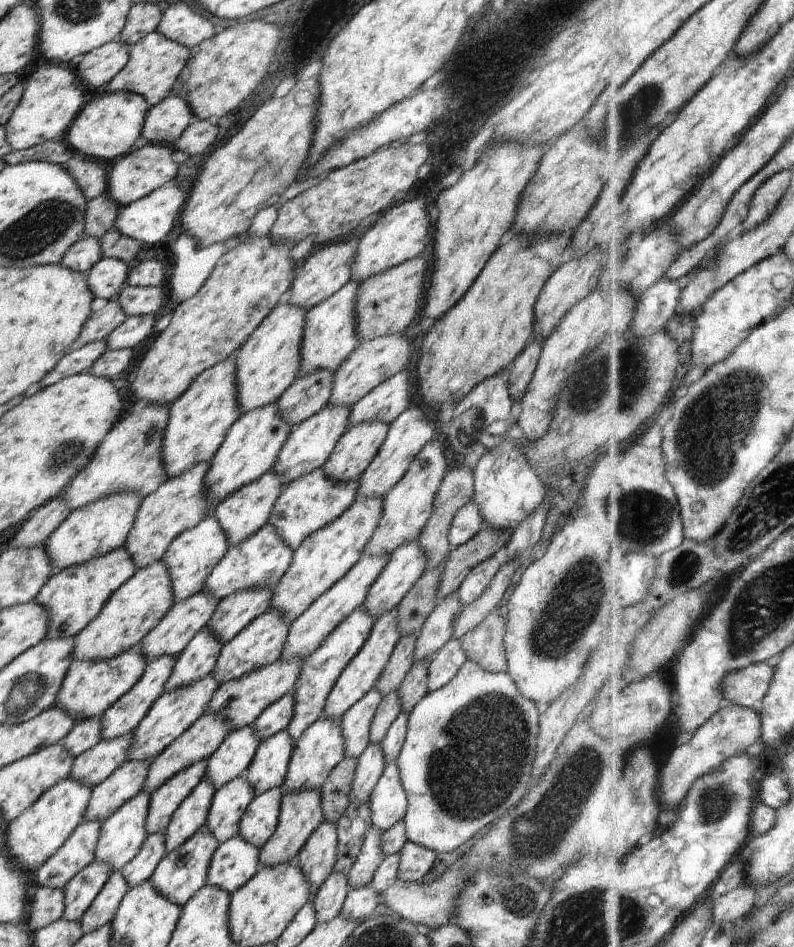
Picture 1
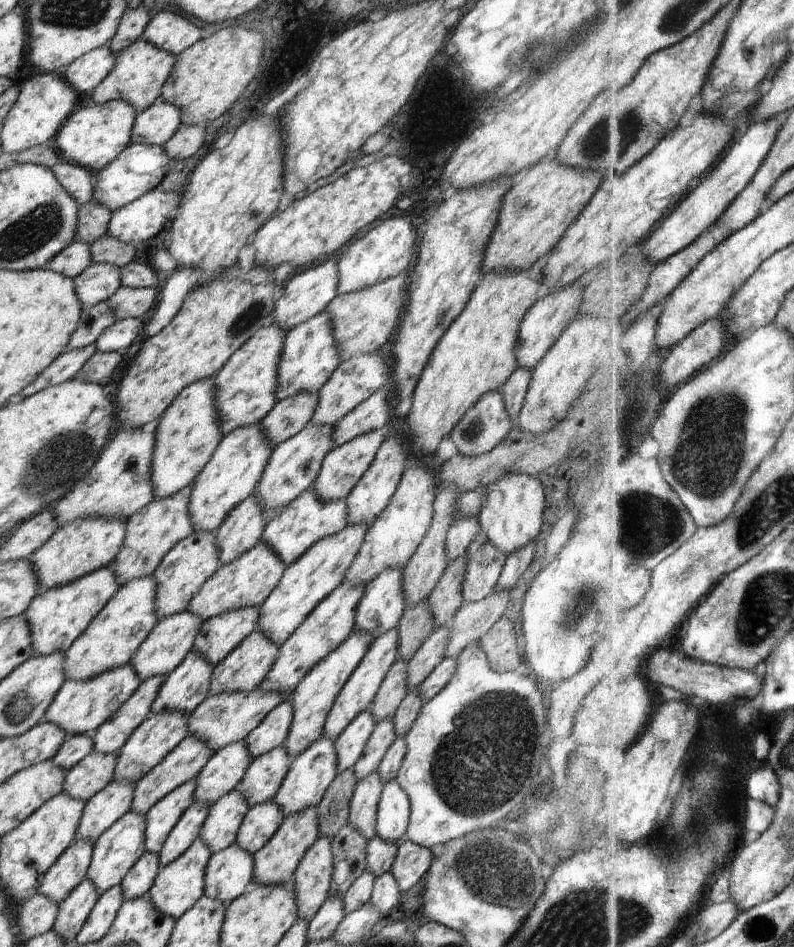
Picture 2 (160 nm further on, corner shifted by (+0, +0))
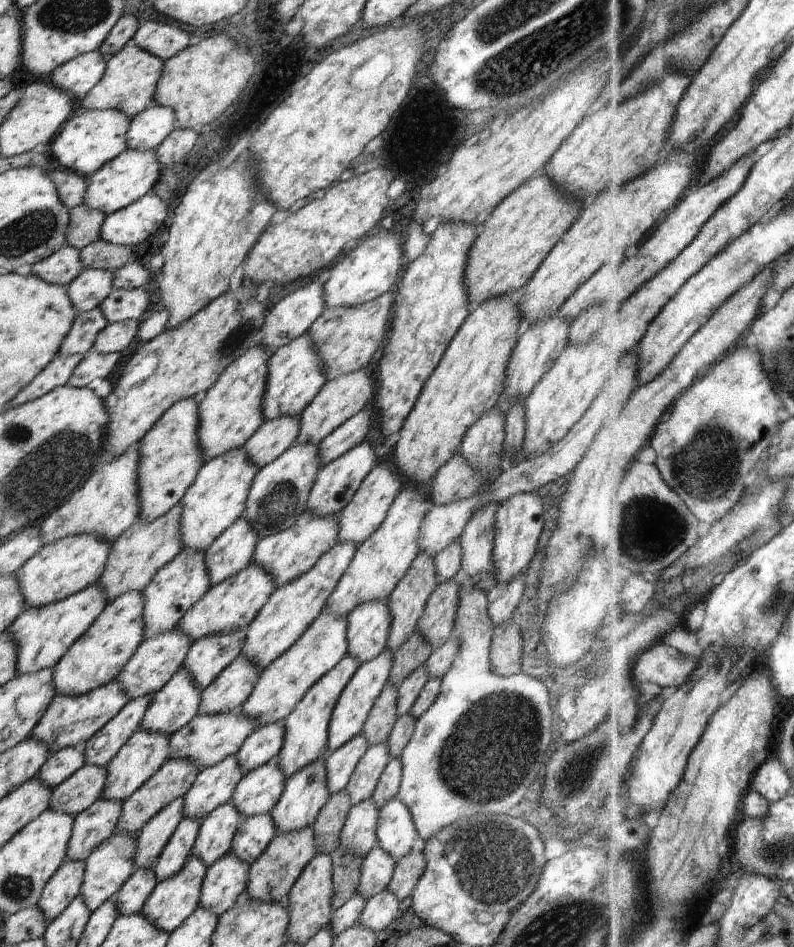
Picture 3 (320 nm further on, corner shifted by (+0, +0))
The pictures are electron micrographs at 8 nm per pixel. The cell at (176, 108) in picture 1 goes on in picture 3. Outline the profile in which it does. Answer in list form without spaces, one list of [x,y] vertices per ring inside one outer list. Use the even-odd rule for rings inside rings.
[[[155,103],[130,120],[126,145],[135,150],[155,150],[177,128],[174,110]]]

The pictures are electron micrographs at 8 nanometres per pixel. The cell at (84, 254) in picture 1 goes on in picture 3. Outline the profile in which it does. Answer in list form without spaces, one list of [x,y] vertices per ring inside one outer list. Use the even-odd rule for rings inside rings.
[[[64,245],[48,258],[30,266],[26,272],[42,278],[49,284],[67,286],[83,269],[80,249]]]

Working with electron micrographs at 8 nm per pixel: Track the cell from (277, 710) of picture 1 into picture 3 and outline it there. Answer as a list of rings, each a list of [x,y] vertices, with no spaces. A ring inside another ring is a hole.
[[[283,720],[256,728],[235,755],[242,770],[248,773],[279,755],[284,744],[285,732]]]

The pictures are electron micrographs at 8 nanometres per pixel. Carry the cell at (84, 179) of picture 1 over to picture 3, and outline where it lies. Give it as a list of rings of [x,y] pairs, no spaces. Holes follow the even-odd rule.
[[[56,168],[49,173],[49,178],[54,182],[60,202],[69,210],[80,206],[86,198],[88,179],[74,170]]]

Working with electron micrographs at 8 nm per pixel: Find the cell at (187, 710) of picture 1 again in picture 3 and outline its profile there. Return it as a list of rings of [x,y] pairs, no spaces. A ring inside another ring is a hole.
[[[140,728],[116,757],[107,765],[108,776],[101,798],[124,803],[139,787],[142,787],[170,759],[170,734],[150,732]]]

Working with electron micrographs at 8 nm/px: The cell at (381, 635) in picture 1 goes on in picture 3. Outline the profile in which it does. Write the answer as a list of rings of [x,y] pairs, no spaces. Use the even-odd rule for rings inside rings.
[[[384,648],[376,658],[360,664],[358,670],[334,706],[334,711],[330,718],[329,728],[328,728],[328,744],[327,749],[331,752],[338,750],[342,744],[350,742],[358,732],[362,731],[363,725],[366,723],[366,718],[374,705],[374,700],[380,696],[384,686],[388,682],[390,676],[390,670],[392,668],[393,653],[392,650]]]

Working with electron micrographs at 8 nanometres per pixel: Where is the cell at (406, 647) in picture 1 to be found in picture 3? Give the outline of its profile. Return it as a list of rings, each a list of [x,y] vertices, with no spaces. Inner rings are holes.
[[[386,684],[380,696],[374,700],[374,705],[361,731],[370,746],[376,746],[380,742],[387,741],[396,723],[398,717],[398,712],[396,712],[398,689],[399,686]]]

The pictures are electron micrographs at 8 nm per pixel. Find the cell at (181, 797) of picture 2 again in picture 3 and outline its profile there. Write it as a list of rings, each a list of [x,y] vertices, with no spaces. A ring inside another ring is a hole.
[[[184,796],[170,802],[154,818],[150,818],[150,821],[146,822],[137,835],[138,850],[134,856],[136,868],[153,868],[155,866],[162,850],[184,818],[182,810],[184,810]]]

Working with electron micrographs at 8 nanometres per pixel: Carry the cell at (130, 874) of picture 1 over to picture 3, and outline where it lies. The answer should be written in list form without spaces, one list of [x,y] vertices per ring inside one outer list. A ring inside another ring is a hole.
[[[136,868],[134,874],[124,882],[124,885],[114,896],[118,915],[141,912],[156,884],[158,882],[153,868]]]

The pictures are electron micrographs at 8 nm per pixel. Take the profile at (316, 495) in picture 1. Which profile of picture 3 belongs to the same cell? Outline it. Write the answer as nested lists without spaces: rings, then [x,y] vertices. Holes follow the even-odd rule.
[[[304,510],[304,514],[300,514],[300,518],[288,530],[282,530],[278,534],[259,540],[252,563],[256,566],[264,566],[268,570],[268,574],[276,582],[276,588],[284,586],[286,582],[292,582],[292,578],[306,574],[318,562],[318,556],[326,554],[330,548],[334,548],[339,543],[338,530],[338,515],[319,516],[310,510]]]

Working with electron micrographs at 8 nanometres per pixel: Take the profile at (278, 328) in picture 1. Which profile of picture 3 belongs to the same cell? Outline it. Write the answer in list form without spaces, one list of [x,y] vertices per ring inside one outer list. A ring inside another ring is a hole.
[[[261,344],[246,350],[246,353],[238,360],[234,360],[220,374],[218,381],[214,382],[214,385],[200,396],[198,437],[202,450],[202,462],[206,463],[212,458],[216,459],[216,456],[224,454],[226,450],[244,447],[244,444],[263,424],[262,400],[264,400],[266,392],[268,362],[270,362],[271,356],[271,350]]]

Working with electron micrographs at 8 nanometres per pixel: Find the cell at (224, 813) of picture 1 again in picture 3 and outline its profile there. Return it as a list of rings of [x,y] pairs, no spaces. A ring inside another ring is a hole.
[[[231,801],[212,810],[203,819],[191,854],[198,856],[206,867],[227,856],[242,819]]]

